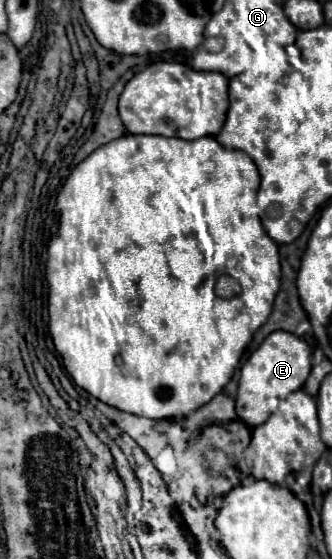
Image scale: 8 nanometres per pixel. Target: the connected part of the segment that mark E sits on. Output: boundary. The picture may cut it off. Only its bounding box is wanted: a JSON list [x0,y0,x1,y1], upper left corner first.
[237,331,311,439]

